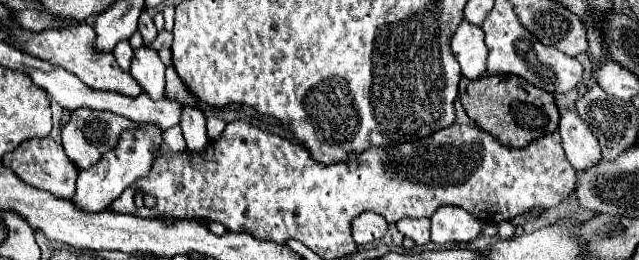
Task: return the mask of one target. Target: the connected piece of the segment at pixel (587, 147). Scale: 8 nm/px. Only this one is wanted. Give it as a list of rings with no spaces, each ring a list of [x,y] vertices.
[[[566,111],[560,117],[558,131],[562,135],[566,157],[576,173],[580,173],[582,169],[590,169],[590,165],[598,165],[600,159],[598,139],[590,133],[588,125],[578,117],[576,111]]]

